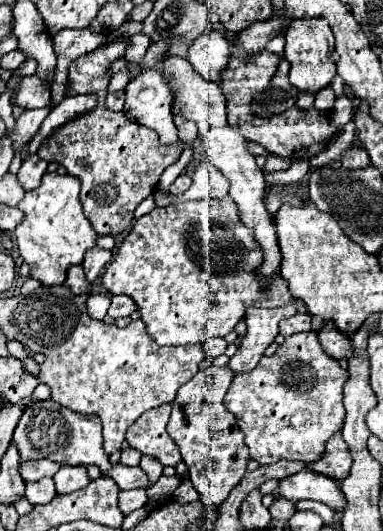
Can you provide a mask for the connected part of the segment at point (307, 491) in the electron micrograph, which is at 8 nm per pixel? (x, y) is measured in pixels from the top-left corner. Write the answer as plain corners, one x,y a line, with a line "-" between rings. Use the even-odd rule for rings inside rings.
299,471
291,477
285,477
279,487
281,497
289,501
301,501
301,499
315,499
321,501
335,511
343,511
347,505
345,495
341,491
341,485
337,479
327,477
327,475
317,475
313,471

